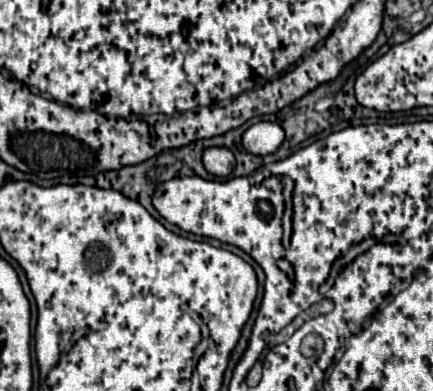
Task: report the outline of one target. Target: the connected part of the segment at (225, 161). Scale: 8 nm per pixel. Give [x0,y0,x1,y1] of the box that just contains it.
[203,147,235,177]

